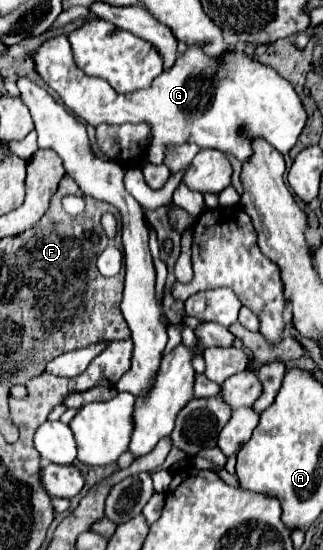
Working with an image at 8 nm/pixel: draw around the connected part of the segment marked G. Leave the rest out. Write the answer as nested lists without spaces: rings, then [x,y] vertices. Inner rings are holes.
[[[66,36],[44,42],[34,54],[34,62],[44,82],[58,92],[66,108],[70,108],[80,120],[92,126],[102,122],[148,122],[152,126],[148,160],[154,164],[162,162],[166,144],[184,142],[194,142],[202,149],[218,148],[224,154],[234,154],[238,160],[246,160],[252,154],[250,138],[254,136],[262,136],[280,154],[286,154],[296,144],[306,122],[306,112],[292,84],[280,78],[274,68],[264,66],[246,54],[238,54],[236,50],[226,54],[222,62],[216,62],[198,46],[188,48],[168,72],[154,78],[150,88],[134,94],[118,94],[106,80],[90,78],[78,70]],[[240,128],[246,130],[244,136],[240,136]]]

